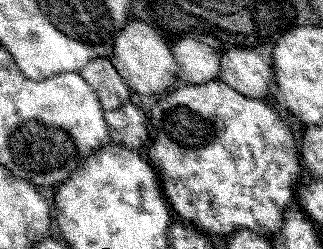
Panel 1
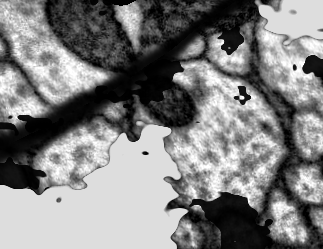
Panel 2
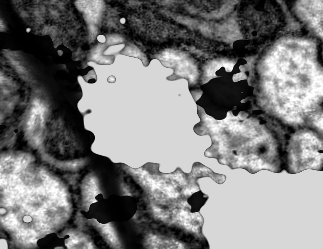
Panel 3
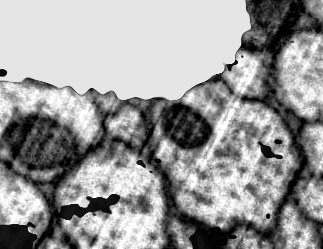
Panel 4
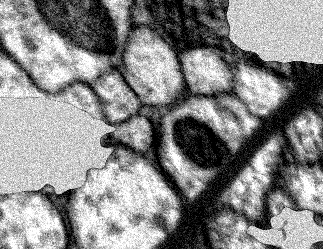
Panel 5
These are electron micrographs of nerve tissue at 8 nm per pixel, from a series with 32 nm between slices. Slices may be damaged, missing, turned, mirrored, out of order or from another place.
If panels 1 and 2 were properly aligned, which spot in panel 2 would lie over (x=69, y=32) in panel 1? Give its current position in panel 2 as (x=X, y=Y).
(x=86, y=55)

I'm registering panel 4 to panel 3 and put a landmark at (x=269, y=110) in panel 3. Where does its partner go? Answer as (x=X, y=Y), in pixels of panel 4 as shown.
(x=286, y=103)

